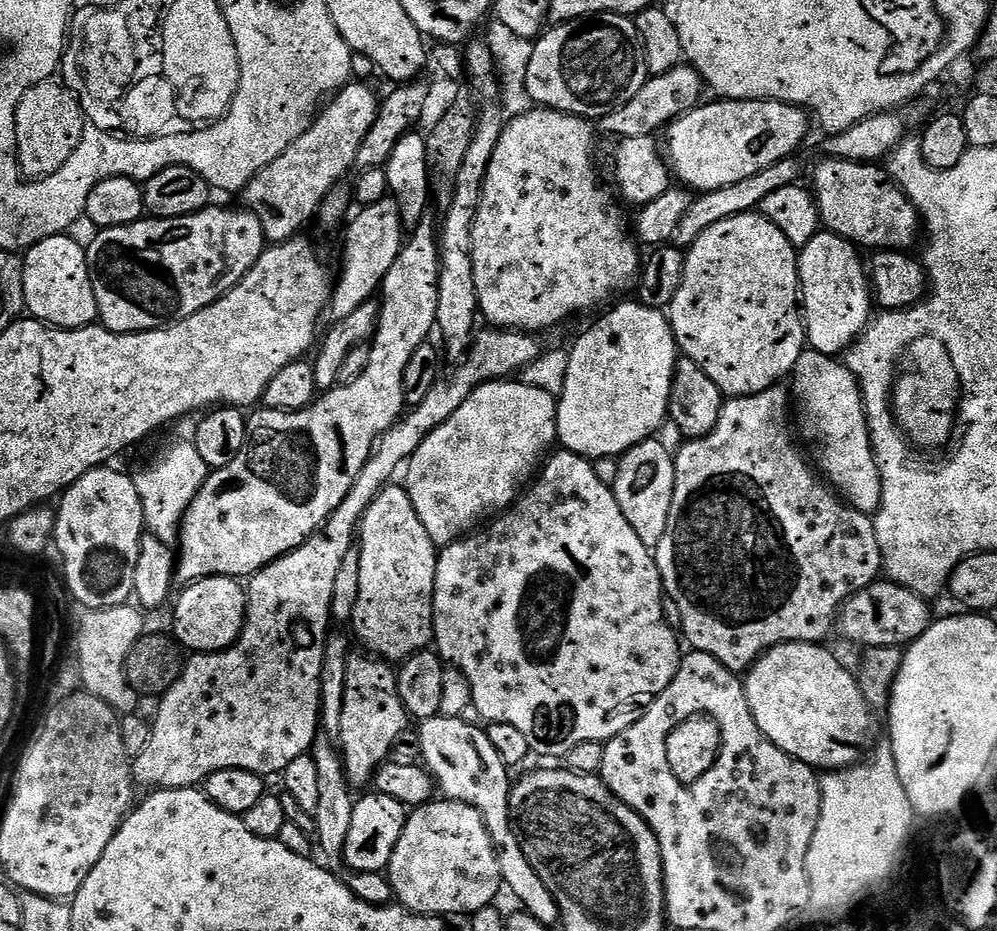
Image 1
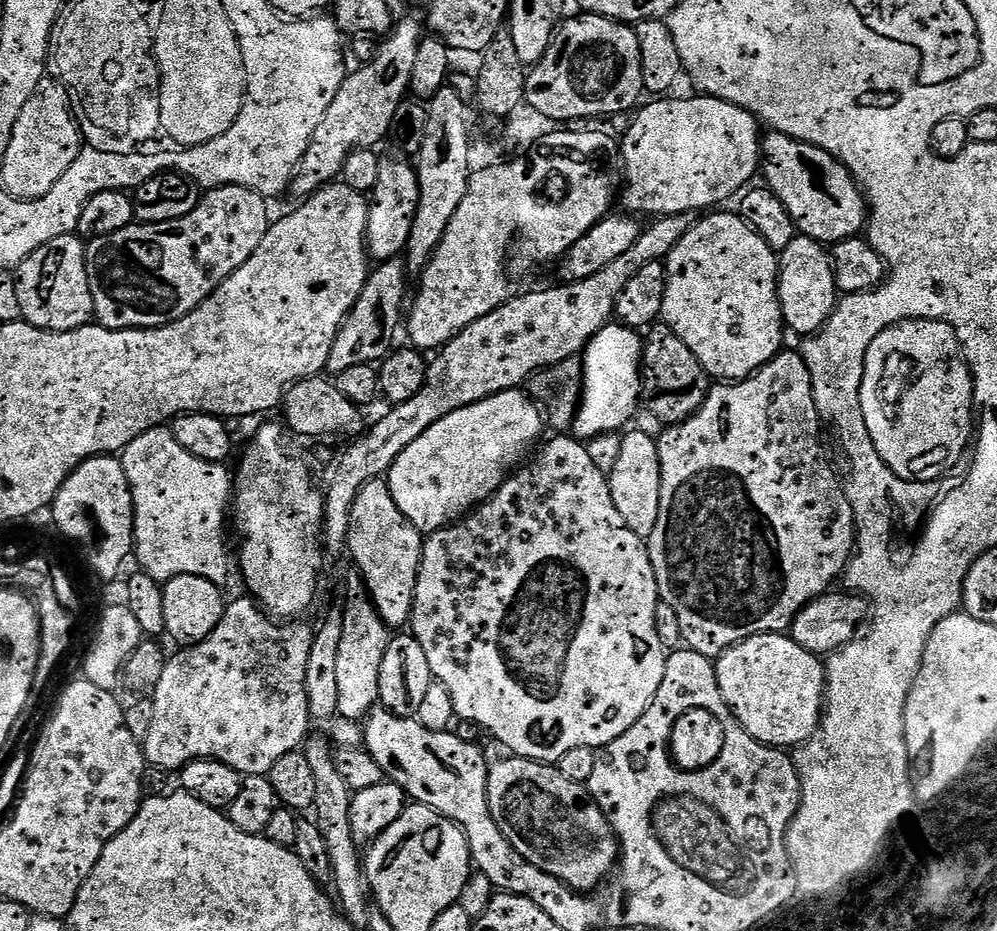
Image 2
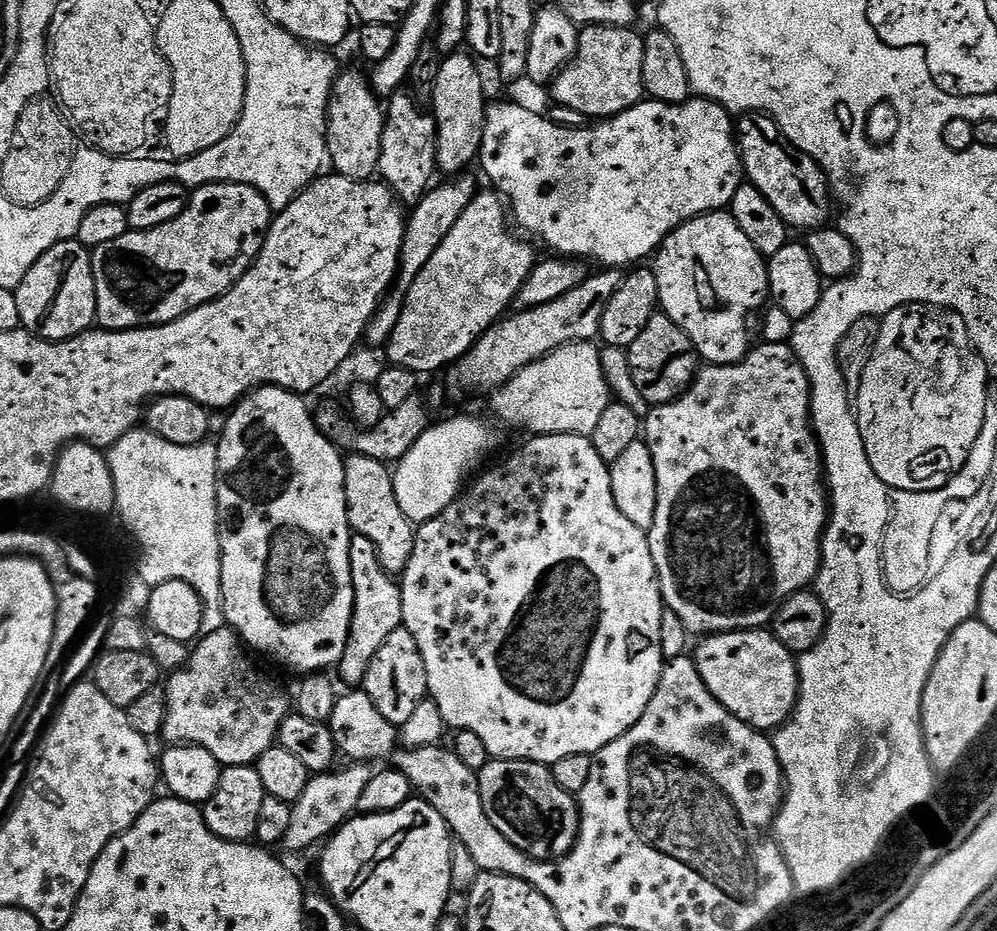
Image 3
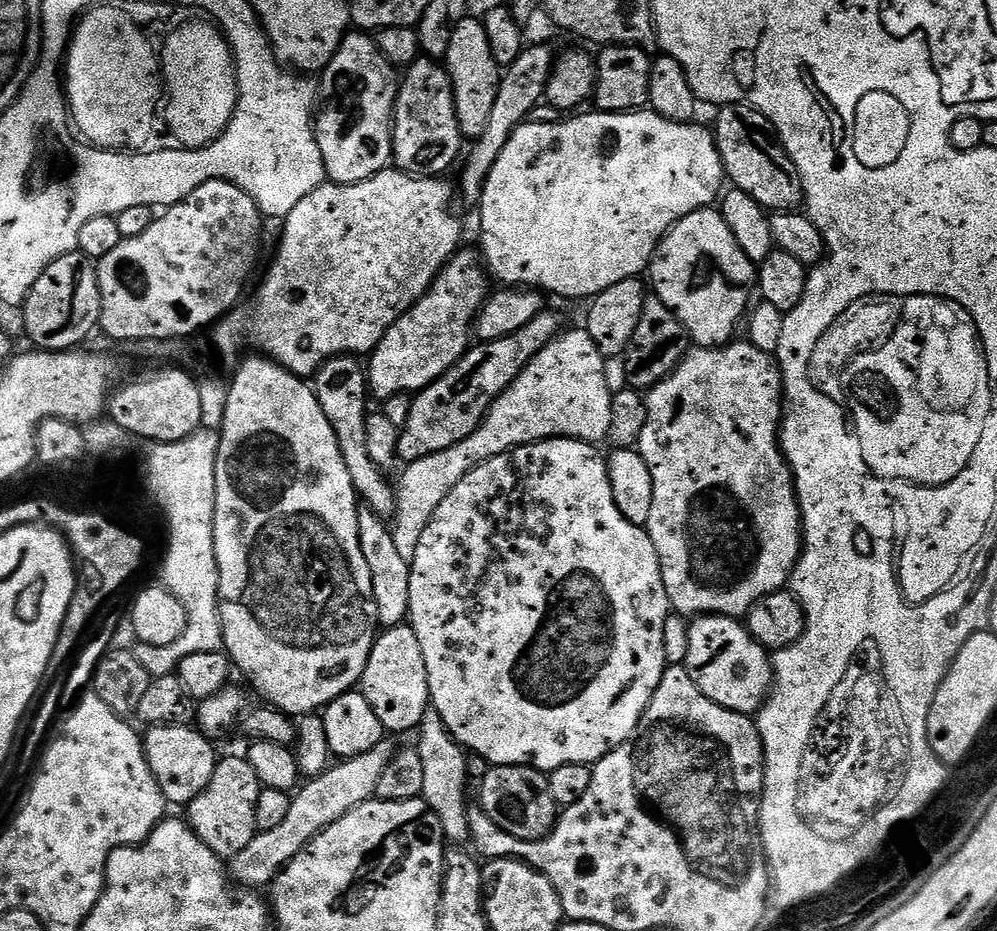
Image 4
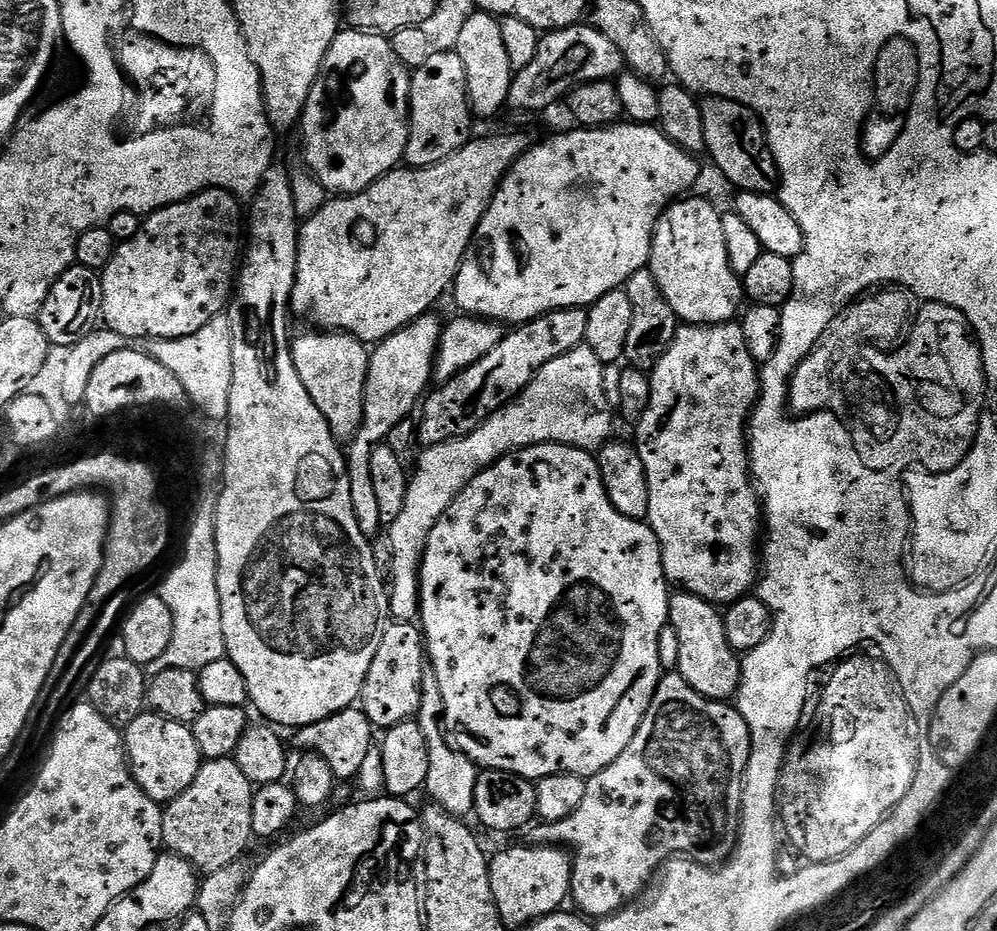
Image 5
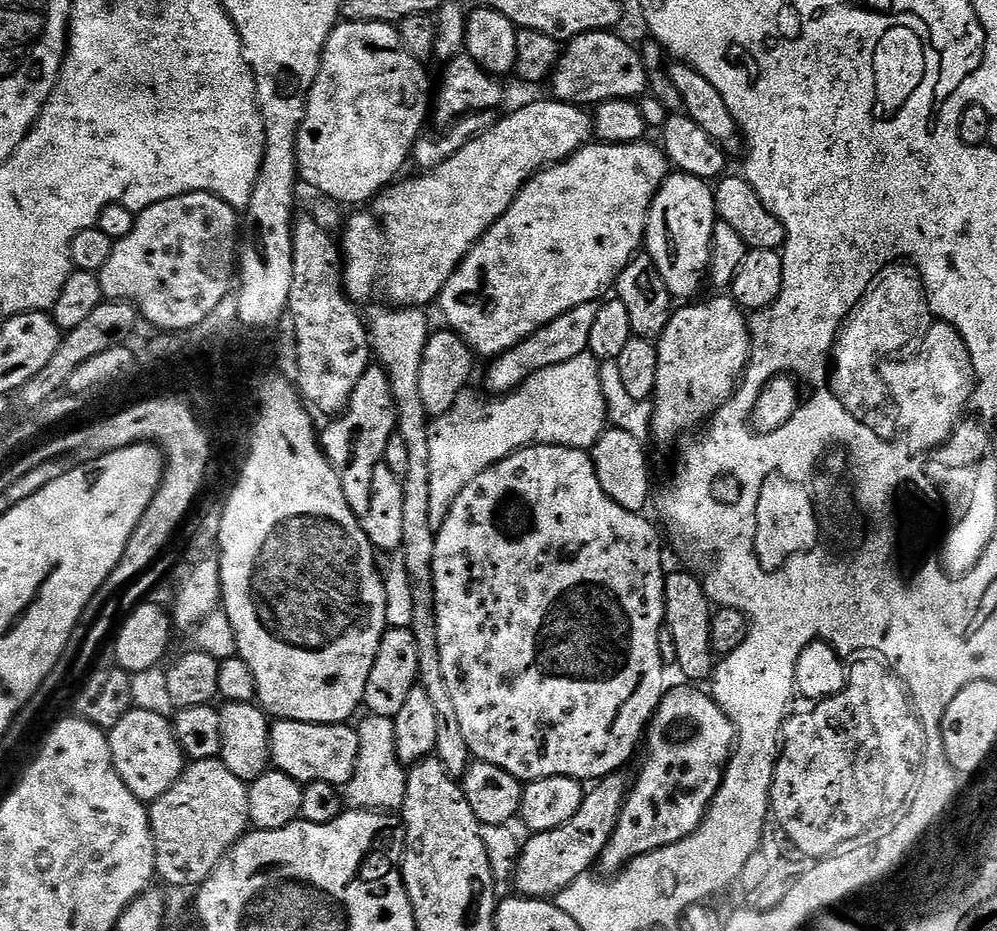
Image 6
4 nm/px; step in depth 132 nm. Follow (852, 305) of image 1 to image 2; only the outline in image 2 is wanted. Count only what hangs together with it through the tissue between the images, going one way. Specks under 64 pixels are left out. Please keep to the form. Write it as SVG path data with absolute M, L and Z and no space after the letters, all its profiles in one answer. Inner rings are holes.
M797 234L794 242L779 253L780 262L780 305L785 325L792 328L800 338L815 336L828 319L838 303L838 289L834 278L834 266L829 249L812 240L809 236Z

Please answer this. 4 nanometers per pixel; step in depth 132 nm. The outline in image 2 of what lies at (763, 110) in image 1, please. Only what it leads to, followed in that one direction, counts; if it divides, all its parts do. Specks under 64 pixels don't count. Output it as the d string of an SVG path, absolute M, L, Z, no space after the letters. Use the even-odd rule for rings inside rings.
M703 94L695 95L689 100L656 98L653 99L656 100L653 104L645 103L635 113L636 120L634 116L628 132L622 137L626 173L622 204L628 207L625 209L629 213L639 214L641 217L650 216L649 218L677 216L687 212L700 214L705 210L727 205L724 203L731 196L739 197L753 183L752 175L755 172L757 175L762 164L761 121L751 116L745 108L739 108L725 100Z

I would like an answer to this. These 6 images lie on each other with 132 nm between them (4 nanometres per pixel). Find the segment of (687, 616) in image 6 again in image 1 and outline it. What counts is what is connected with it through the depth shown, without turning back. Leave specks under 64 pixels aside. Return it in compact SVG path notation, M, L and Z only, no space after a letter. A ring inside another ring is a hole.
M823 643L779 644L777 648L771 648L756 659L743 677L744 693L750 702L750 714L754 714L754 722L758 722L758 730L762 730L774 746L817 770L852 768L861 763L869 751L873 709L864 697L859 679L853 673L851 676L843 662L824 647L828 646Z

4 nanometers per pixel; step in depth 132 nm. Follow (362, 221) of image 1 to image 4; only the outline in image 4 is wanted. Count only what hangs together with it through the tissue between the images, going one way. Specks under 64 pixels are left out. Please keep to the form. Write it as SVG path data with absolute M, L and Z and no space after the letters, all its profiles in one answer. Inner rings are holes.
M421 58L414 61L409 68L403 69L400 93L396 96L396 109L392 112L392 159L395 167L411 176L443 177L447 173L444 171L456 159L461 159L460 143L462 137L456 121L456 107L452 101L452 80L448 76L447 67L439 60Z

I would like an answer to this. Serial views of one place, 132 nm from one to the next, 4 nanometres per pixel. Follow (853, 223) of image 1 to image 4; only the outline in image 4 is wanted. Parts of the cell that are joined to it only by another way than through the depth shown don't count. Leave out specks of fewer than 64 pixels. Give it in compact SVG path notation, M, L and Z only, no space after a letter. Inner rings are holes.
M726 104L719 109L714 123L714 135L718 154L724 163L724 175L731 187L742 190L742 194L750 194L754 202L758 202L769 213L790 212L799 209L804 203L804 187L802 178L791 158L780 147L771 127L766 126L764 115L757 108L748 104Z

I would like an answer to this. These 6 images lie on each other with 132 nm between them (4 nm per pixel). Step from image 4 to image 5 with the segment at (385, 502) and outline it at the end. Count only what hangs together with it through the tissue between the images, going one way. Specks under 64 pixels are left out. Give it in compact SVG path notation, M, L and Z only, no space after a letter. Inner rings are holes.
M311 330L293 339L290 344L296 376L302 378L306 394L326 418L328 431L337 442L351 441L362 426L364 417L364 387L368 377L369 349L346 332Z

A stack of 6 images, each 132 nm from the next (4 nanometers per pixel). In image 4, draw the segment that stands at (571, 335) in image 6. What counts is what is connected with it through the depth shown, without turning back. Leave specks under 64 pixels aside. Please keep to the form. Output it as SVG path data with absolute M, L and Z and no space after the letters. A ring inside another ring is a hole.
M543 310L520 330L510 333L508 337L501 340L486 341L477 343L469 347L464 357L459 360L446 374L442 374L428 388L415 393L412 396L410 406L410 418L406 418L406 426L399 429L400 437L396 447L396 455L405 465L418 462L419 459L426 458L427 455L438 454L439 451L446 450L463 439L469 438L479 428L479 424L484 420L495 400L511 386L513 382L522 374L528 363L535 358L549 343L561 335L560 316L556 312Z

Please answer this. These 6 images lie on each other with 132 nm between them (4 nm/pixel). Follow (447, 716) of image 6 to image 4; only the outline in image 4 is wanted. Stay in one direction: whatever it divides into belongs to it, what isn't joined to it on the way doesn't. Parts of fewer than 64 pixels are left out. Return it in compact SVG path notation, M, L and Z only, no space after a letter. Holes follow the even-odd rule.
M431 723L420 725L418 732L420 744L418 751L422 758L422 790L421 797L428 804L429 810L435 814L444 831L445 841L452 846L464 846L471 841L468 829L468 809L470 801L464 795L468 792L468 760L465 749L461 748L443 727L431 728Z

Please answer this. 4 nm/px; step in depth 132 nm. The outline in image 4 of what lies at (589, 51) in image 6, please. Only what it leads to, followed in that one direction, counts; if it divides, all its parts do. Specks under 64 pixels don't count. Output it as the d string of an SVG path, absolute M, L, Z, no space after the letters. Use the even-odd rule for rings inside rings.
M536 44L525 47L520 57L509 68L503 69L500 85L498 86L498 98L494 98L494 107L490 109L490 119L482 134L478 134L471 141L472 149L467 149L466 159L463 161L464 173L458 180L458 196L472 206L479 205L482 198L482 190L488 181L490 170L494 162L498 162L498 154L502 154L502 146L510 138L510 134L531 117L536 106L544 100L544 87L548 85L548 75L552 72L554 52L551 52L544 44Z

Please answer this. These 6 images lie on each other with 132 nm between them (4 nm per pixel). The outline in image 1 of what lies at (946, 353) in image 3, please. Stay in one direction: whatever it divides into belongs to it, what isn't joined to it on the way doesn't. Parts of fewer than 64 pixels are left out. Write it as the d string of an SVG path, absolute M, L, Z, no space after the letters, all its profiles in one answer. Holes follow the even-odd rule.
M923 340L907 352L906 360L912 365L908 372L901 371L892 389L892 407L900 431L911 434L920 444L940 444L948 436L948 424L958 416L962 399L960 379L956 377L954 362L937 341Z

